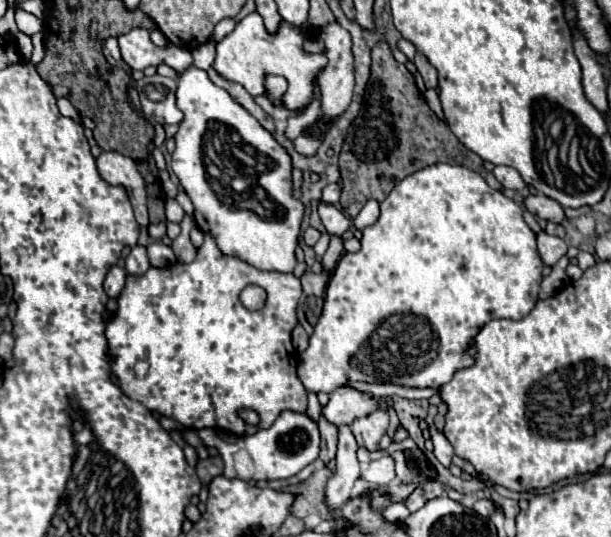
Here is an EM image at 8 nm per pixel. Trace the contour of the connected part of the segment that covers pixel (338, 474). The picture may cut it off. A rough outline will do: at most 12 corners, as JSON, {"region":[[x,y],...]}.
{"region":[[339,426],[337,470],[325,500],[339,510],[359,478],[355,436]]}

